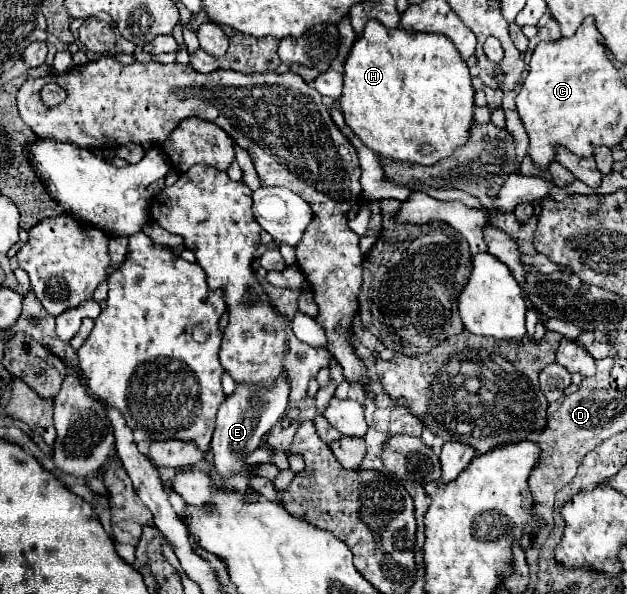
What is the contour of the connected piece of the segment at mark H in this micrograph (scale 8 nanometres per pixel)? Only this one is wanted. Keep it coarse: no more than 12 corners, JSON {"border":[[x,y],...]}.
{"border":[[370,20],[344,64],[346,124],[432,166],[470,138],[448,36]]}

